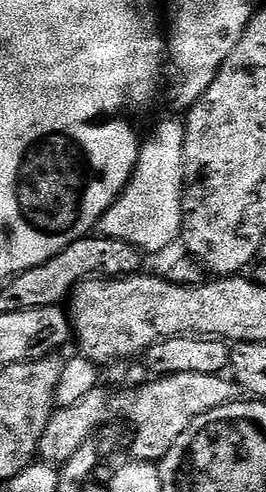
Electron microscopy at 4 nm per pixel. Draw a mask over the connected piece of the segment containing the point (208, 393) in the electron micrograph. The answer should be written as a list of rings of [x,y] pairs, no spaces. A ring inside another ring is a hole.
[[[182,372],[165,378],[156,378],[138,388],[120,392],[106,392],[98,388],[90,396],[78,400],[70,408],[59,408],[53,413],[50,424],[40,441],[39,457],[49,464],[62,464],[78,452],[78,448],[93,441],[92,433],[107,422],[124,420],[136,429],[132,438],[131,457],[138,462],[159,463],[174,448],[178,436],[198,420],[207,410],[222,408],[230,400],[228,389],[233,379],[224,374]]]

